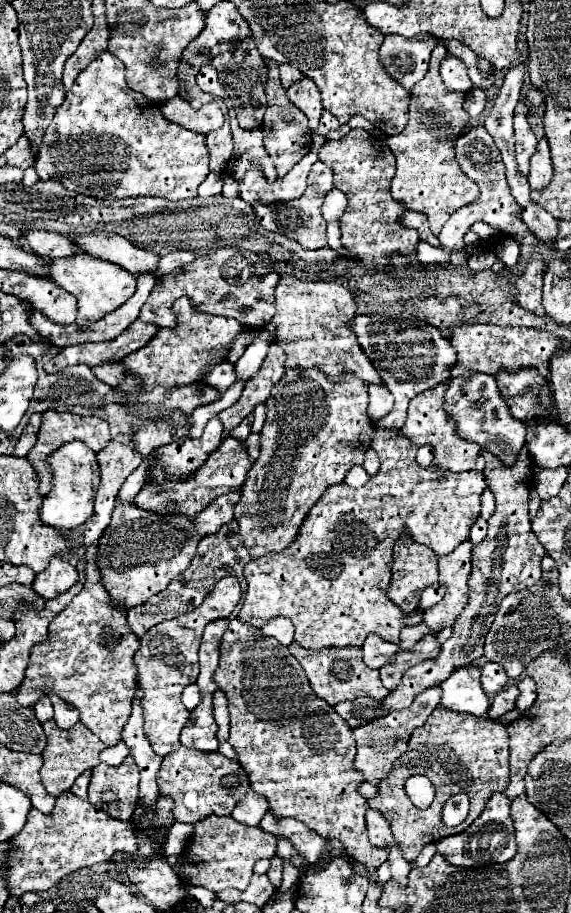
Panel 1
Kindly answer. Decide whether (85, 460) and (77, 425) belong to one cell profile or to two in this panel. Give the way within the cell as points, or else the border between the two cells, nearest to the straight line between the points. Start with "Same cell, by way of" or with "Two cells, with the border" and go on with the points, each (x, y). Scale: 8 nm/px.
Two cells, with the border (42, 497), (49, 493), (51, 489), (51, 473), (47, 469), (47, 458), (54, 451), (57, 451), (57, 448), (69, 442), (80, 440), (96, 453)

